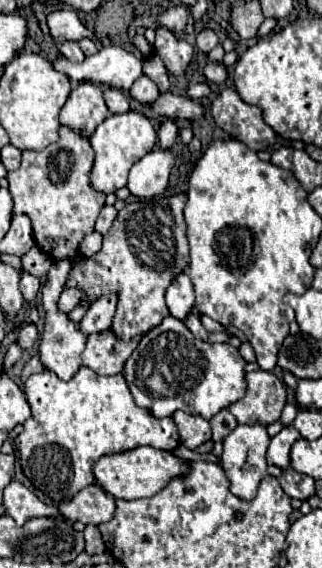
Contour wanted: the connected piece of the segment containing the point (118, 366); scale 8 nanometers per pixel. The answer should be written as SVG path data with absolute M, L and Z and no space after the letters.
M104 330L98 334L90 334L86 340L86 350L82 352L82 364L92 368L100 376L120 374L126 358L136 350L142 336L132 340L116 338L114 330Z

